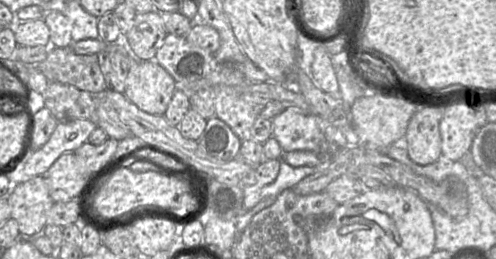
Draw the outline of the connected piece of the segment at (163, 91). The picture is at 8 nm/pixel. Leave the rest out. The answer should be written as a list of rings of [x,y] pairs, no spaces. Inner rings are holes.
[[[138,60],[129,71],[124,95],[142,111],[164,115],[177,89],[173,77],[155,60]]]

